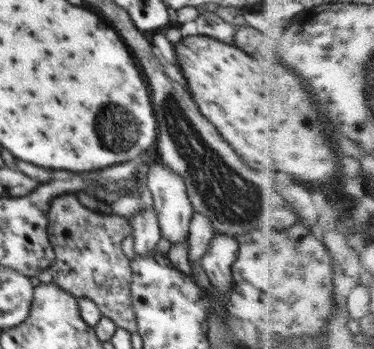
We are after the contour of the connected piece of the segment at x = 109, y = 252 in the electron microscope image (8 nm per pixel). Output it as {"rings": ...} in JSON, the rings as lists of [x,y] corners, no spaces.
{"rings":[[[72,192],[57,195],[47,216],[47,234],[56,256],[49,268],[52,282],[77,298],[92,300],[102,316],[134,333],[138,326],[130,293],[133,271],[121,247],[121,242],[133,234],[128,218],[89,210]]]}

